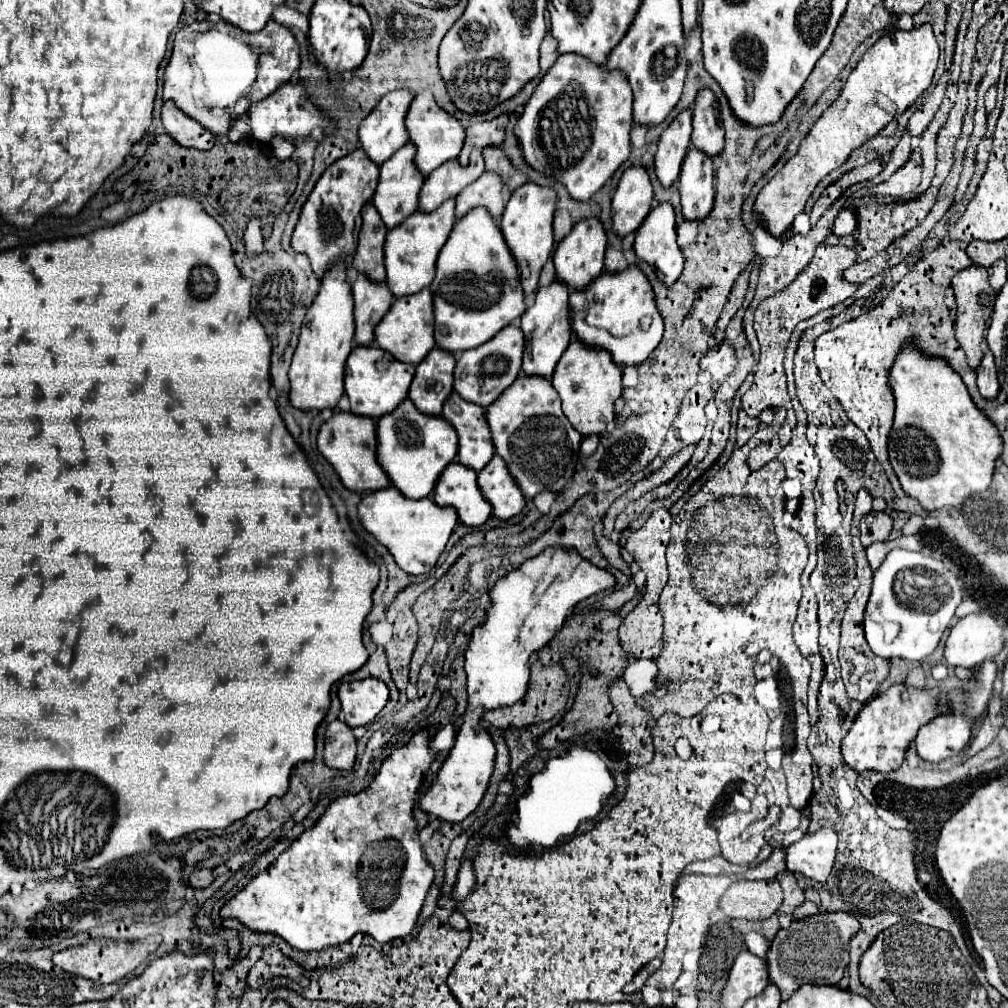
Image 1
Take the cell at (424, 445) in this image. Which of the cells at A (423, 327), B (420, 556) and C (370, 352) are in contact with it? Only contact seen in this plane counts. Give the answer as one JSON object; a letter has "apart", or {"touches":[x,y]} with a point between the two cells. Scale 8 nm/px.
{"A":"apart","B":{"touches":[407,496]},"C":{"touches":[393,410]}}

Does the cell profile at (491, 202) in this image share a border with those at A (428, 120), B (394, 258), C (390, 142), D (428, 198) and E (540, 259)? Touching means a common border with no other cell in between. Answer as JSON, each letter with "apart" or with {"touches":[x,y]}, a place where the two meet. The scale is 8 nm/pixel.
{"A":"apart","B":{"touches":[455,208]},"C":"apart","D":{"touches":[469,184]},"E":{"touches":[505,206]}}

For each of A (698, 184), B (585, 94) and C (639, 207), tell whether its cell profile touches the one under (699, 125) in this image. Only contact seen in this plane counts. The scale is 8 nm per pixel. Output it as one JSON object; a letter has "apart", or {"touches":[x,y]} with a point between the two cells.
{"A":{"touches":[701,151]},"B":"apart","C":"apart"}

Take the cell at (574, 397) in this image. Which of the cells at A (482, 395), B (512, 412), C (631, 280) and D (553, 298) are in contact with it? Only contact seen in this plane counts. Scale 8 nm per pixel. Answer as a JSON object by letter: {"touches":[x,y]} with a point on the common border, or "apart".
{"A":"apart","B":{"touches":[563,410]},"C":{"touches":[599,348]},"D":{"touches":[560,357]}}

